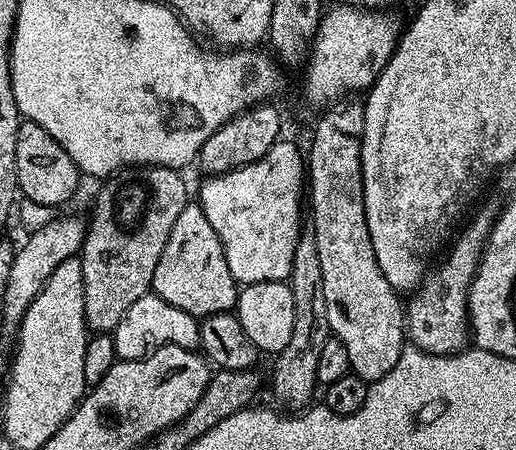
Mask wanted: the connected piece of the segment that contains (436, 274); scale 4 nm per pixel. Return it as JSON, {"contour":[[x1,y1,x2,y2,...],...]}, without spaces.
{"contour":[[483,209,467,226,462,226,463,234,459,238,454,238,450,246,451,254,440,263,439,266,432,268,424,277,422,285,410,294,411,298,405,301,405,333,409,338,410,344,415,345,422,353,432,353,433,355,449,355,450,353,461,353,469,345,469,314,467,312,467,292,471,286,471,280,475,277,475,272,479,266,479,260,483,258,483,246,487,236,491,234,493,224,493,213]]}

